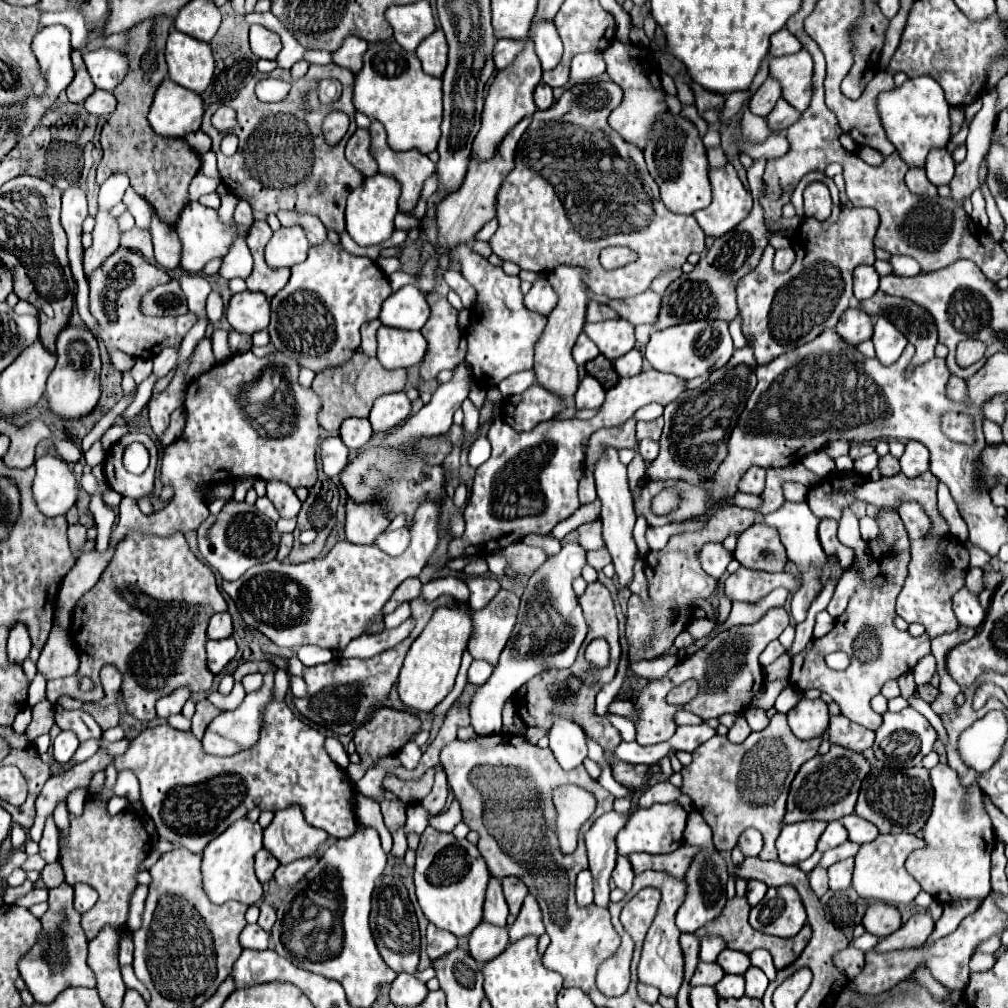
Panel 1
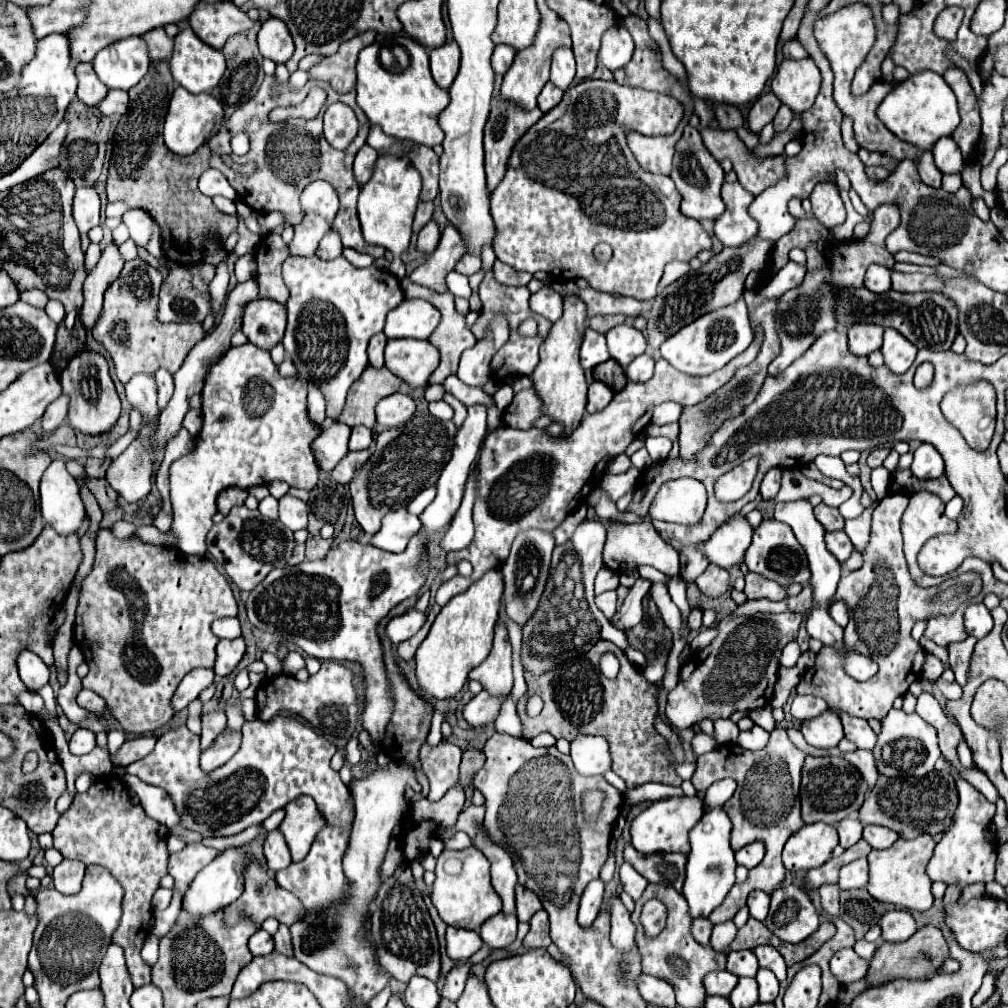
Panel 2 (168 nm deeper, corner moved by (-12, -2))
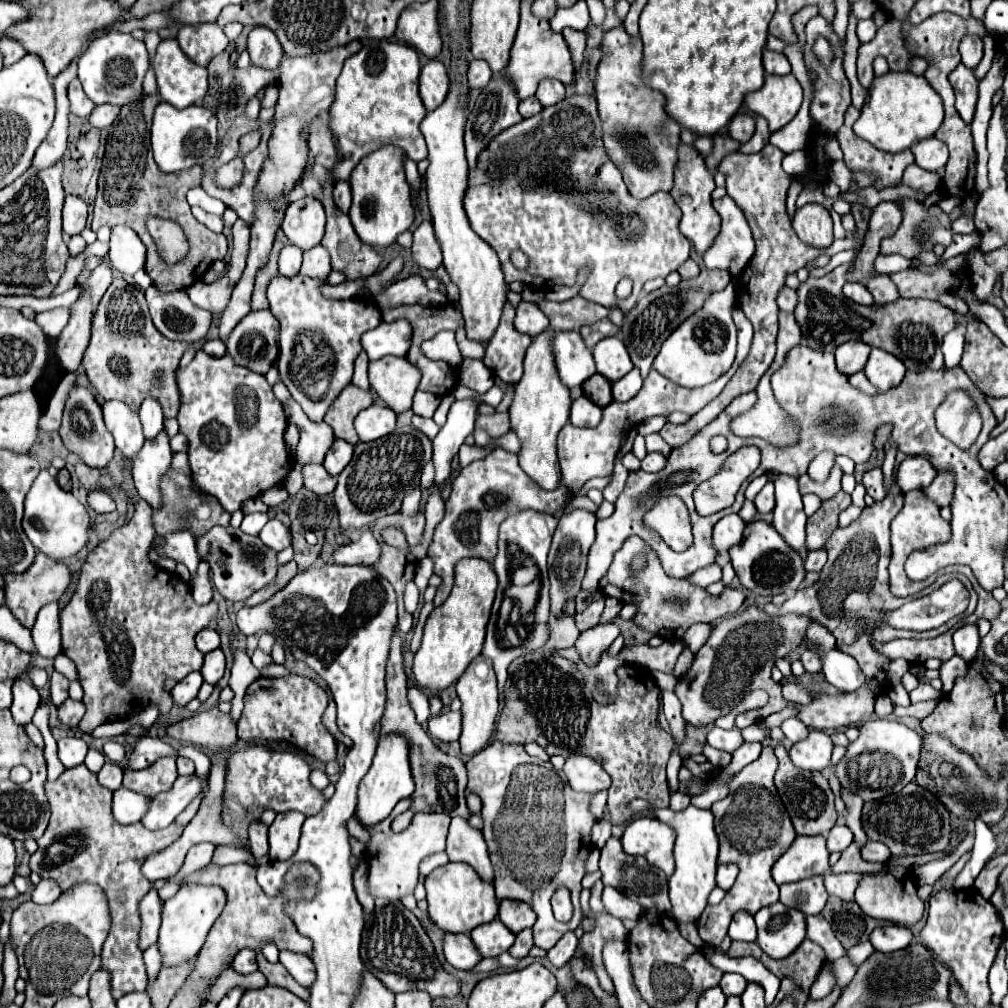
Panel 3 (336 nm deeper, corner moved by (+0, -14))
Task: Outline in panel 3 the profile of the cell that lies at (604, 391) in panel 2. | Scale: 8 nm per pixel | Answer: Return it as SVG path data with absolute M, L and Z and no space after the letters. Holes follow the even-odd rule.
M579 397L571 405L571 423L575 427L595 427L603 417L603 411L589 399L589 397Z

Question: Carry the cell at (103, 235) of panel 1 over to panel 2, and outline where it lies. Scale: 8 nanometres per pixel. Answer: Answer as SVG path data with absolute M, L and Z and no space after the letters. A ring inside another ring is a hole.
M109 243L103 253L99 263L93 267L93 271L87 275L85 283L83 283L83 295L85 295L85 303L81 307L81 321L87 329L91 329L101 313L101 305L103 305L103 293L109 287L109 283L113 283L121 269L123 269L123 257L119 253L119 247L115 243Z

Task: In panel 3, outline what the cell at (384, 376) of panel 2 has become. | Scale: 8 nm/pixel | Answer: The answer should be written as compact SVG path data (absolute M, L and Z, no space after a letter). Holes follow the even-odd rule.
M347 385L341 395L335 399L331 409L325 413L325 421L333 427L333 435L337 439L343 439L351 445L359 441L355 429L353 429L353 419L357 417L359 411L363 411L367 405L371 405L371 393L369 391L359 391L355 385Z

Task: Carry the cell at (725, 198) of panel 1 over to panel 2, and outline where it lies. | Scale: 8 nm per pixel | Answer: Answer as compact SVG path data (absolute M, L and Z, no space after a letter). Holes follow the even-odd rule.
M739 181L723 183L723 201L725 213L715 219L715 237L725 247L739 247L743 241L751 239L757 233L757 221L749 215L749 205L753 203L755 195L743 189Z

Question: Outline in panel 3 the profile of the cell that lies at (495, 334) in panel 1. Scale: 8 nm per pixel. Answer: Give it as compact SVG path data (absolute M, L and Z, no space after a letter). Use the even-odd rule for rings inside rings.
M505 303L499 327L491 337L491 341L487 343L487 353L485 353L485 365L497 377L501 377L505 383L511 385L519 383L523 375L525 351L533 341L529 335L515 331L513 317L515 317L515 307L511 303Z

